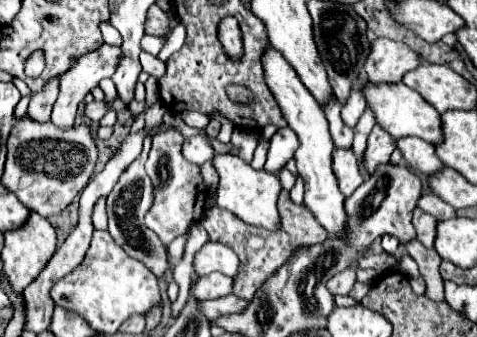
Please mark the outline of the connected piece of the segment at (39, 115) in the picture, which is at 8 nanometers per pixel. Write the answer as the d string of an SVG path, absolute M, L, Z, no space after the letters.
M53 78L53 82L49 82L49 86L45 86L45 90L31 96L27 116L35 122L49 122L55 100L57 100L57 78Z

